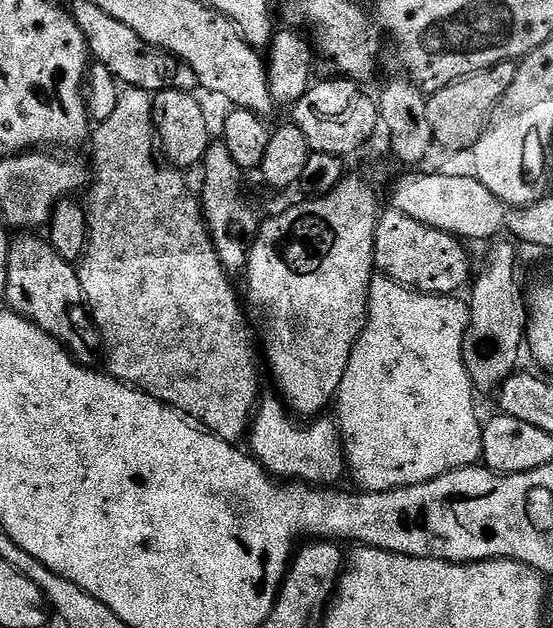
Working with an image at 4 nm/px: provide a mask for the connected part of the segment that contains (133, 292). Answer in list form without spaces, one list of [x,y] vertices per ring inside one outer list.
[[[123,86],[118,93],[118,100],[116,101],[116,113],[112,113],[112,117],[108,117],[103,123],[97,124],[92,131],[92,143],[94,139],[94,175],[92,171],[92,182],[90,187],[90,200],[85,200],[84,206],[86,208],[86,220],[88,221],[88,229],[90,230],[90,239],[86,243],[86,254],[82,256],[80,262],[77,264],[76,270],[80,277],[80,285],[82,286],[82,292],[86,298],[86,306],[90,308],[90,315],[94,319],[95,325],[98,326],[98,336],[102,338],[102,345],[104,348],[104,359],[110,362],[108,367],[109,374],[114,378],[119,379],[122,383],[129,383],[138,388],[139,391],[148,393],[152,397],[156,397],[162,403],[165,403],[167,407],[173,407],[175,411],[181,413],[183,416],[189,417],[195,424],[201,425],[205,430],[209,431],[211,435],[215,435],[218,439],[223,439],[226,443],[237,444],[238,439],[245,440],[247,438],[251,422],[254,418],[254,412],[260,402],[260,394],[258,395],[258,367],[254,364],[254,351],[250,348],[250,327],[246,324],[247,312],[244,310],[243,300],[234,292],[234,283],[232,280],[231,272],[226,270],[226,267],[220,261],[220,257],[216,253],[214,248],[214,240],[210,237],[210,229],[206,225],[204,218],[204,212],[200,206],[200,199],[197,194],[194,195],[190,192],[190,187],[186,184],[186,179],[179,168],[171,165],[169,162],[160,160],[159,152],[156,150],[156,132],[154,129],[154,100],[151,92],[142,91],[140,88],[132,88]]]

